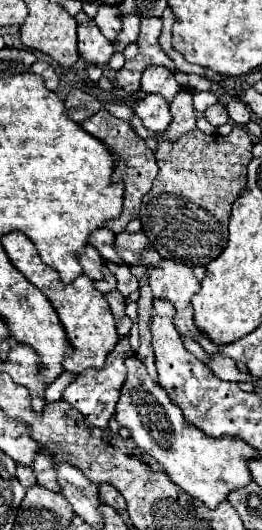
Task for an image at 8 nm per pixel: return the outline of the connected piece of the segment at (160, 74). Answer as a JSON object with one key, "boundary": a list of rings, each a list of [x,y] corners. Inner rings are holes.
{"boundary":[[[149,66],[143,70],[141,90],[145,94],[161,94],[167,102],[171,102],[177,96],[177,90],[181,90],[181,86],[177,84],[171,70],[163,66]]]}

